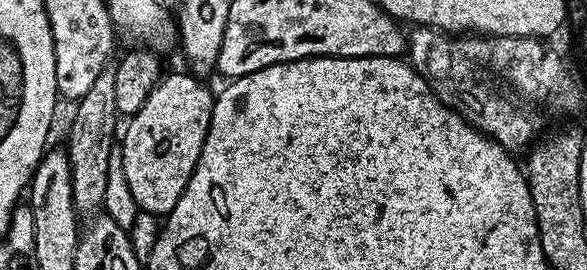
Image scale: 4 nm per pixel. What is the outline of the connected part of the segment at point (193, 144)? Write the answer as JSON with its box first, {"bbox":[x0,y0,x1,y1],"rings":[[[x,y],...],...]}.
{"bbox":[120,70,215,217],"rings":[[[186,70],[174,72],[171,76],[163,75],[148,94],[140,111],[125,121],[120,136],[124,178],[128,182],[129,199],[134,199],[142,207],[139,209],[143,213],[165,217],[176,206],[176,202],[180,202],[180,194],[184,194],[188,186],[188,178],[202,153],[214,109],[215,93],[209,92],[202,84],[205,83],[199,77]]]}

